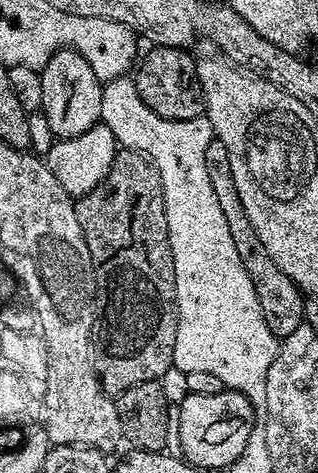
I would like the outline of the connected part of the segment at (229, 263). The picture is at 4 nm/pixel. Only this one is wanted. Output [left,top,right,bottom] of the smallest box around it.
[100,75,278,407]

